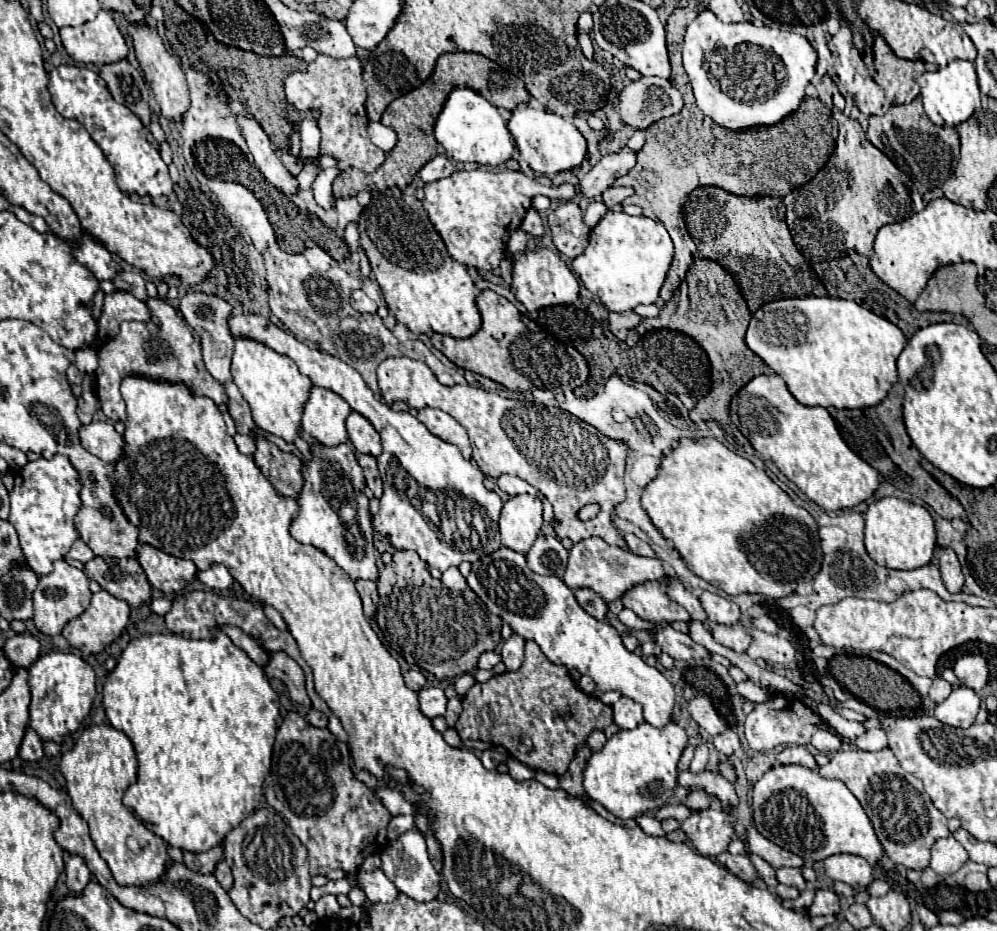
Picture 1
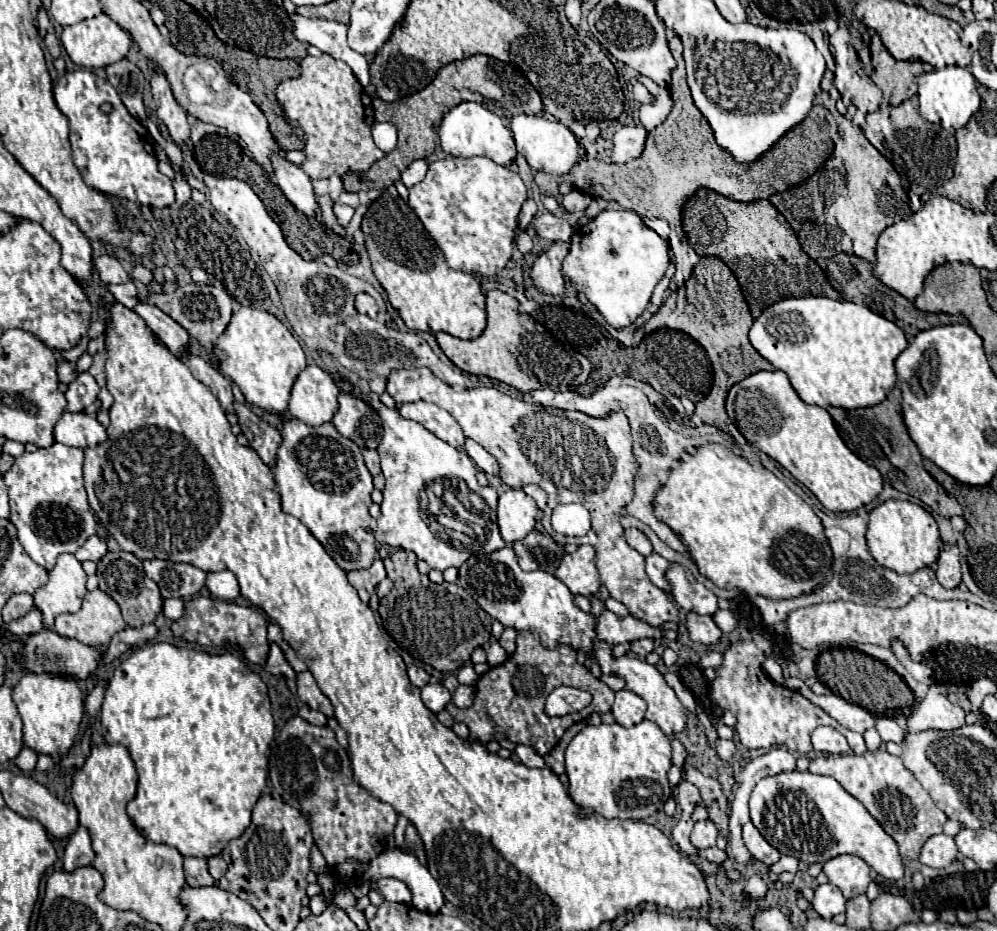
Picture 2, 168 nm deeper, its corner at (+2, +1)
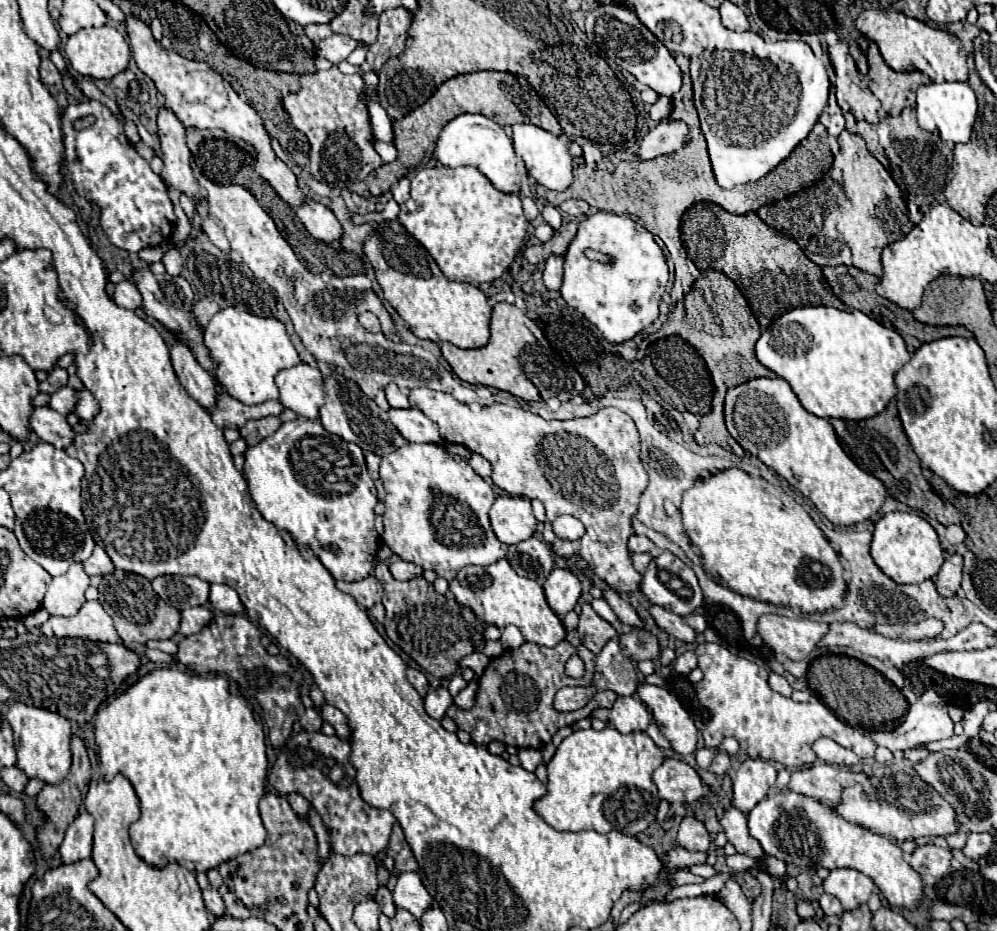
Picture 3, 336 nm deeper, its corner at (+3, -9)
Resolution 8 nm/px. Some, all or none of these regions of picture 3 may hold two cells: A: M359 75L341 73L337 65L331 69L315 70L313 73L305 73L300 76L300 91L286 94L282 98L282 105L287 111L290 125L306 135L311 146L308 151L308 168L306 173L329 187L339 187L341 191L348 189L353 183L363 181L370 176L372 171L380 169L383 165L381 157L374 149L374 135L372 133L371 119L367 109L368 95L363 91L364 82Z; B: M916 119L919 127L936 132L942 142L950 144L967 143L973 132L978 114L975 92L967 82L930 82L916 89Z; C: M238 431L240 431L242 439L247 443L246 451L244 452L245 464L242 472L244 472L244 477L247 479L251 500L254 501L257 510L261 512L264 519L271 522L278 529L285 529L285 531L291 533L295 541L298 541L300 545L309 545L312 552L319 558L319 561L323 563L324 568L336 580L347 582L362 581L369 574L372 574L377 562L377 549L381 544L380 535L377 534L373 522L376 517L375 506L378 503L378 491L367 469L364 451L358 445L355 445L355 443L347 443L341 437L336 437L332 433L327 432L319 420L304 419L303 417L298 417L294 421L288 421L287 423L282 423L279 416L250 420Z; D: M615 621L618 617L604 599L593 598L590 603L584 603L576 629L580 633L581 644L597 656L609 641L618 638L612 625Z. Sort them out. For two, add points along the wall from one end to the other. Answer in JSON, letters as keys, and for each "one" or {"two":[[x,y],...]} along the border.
{"A":"one","B":"one","C":{"two":[[282,423],[256,445],[247,446]]},"D":{"two":[[590,603],[591,607],[600,616],[611,623]]}}

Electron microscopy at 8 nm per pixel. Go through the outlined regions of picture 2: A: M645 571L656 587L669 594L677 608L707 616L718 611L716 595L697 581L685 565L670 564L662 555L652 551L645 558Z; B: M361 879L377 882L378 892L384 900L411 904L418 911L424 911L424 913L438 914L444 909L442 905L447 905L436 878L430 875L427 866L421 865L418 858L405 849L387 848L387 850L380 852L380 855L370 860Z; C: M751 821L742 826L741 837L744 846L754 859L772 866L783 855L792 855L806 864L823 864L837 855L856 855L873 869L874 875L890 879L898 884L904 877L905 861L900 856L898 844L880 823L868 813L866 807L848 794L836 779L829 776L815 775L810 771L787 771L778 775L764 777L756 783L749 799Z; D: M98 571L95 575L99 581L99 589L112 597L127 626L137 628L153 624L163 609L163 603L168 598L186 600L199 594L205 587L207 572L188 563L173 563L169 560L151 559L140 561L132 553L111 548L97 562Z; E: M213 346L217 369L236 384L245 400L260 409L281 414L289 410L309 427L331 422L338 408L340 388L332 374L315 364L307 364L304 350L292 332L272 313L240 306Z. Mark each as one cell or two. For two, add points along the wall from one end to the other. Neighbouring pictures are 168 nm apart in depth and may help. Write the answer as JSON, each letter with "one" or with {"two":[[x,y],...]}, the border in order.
{"A":{"two":[[671,564],[664,572],[664,578],[669,586],[668,593]]},"B":{"two":[[376,881],[388,876],[399,878],[411,893],[411,903]]},"C":{"two":[[751,821],[755,828],[781,855]]},"D":{"two":[[143,562],[142,568],[144,572],[158,586],[164,599]]},"E":{"two":[[307,364],[293,380],[287,404],[288,409]]}}

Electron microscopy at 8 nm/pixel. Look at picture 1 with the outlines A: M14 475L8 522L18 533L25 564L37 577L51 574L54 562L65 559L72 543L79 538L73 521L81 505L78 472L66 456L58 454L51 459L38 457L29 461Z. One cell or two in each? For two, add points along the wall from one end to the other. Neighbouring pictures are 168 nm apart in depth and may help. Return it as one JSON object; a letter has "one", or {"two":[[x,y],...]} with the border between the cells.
{"A":"one"}

